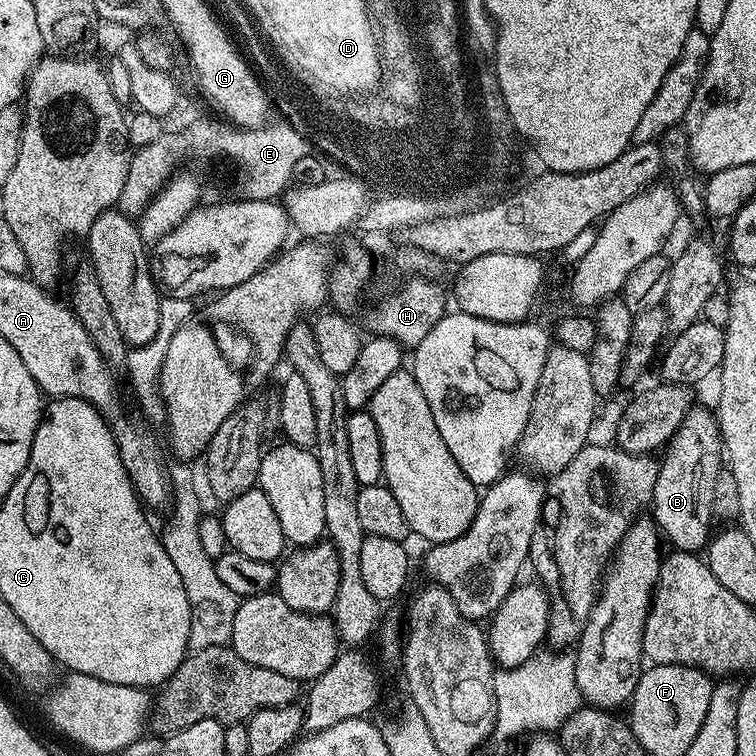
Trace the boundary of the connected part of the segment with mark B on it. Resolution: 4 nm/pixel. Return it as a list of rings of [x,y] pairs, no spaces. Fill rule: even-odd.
[[[693,406],[668,441],[663,456],[659,461],[658,482],[654,484],[651,519],[659,528],[661,537],[672,543],[673,549],[699,553],[713,531],[712,503],[720,484],[720,463],[723,465],[726,460],[715,411],[711,407]]]

